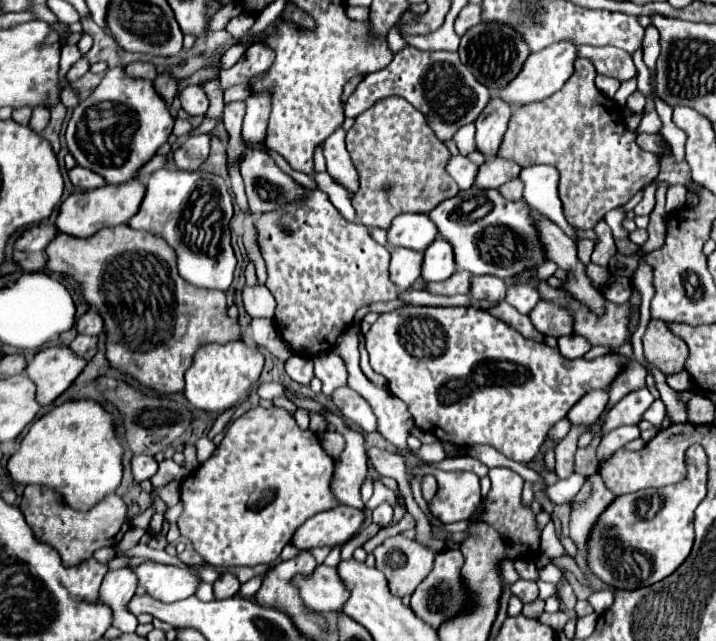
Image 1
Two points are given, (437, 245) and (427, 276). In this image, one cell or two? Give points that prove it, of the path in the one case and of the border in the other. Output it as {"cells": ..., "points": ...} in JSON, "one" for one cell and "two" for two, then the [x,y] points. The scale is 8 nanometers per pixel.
{"cells":"one","points":[[437,261]]}

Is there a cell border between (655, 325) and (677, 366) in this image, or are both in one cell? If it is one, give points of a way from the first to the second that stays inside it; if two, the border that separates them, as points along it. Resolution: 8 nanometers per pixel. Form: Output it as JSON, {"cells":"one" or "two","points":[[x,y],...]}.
{"cells":"one","points":[[666,345]]}

